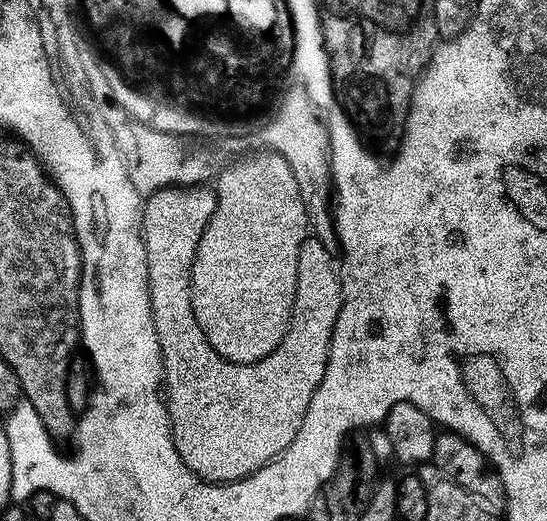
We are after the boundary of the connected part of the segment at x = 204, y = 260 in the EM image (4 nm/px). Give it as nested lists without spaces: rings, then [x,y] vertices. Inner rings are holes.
[[[279,151],[252,152],[224,169],[214,183],[214,215],[202,234],[191,266],[191,307],[211,347],[232,363],[254,363],[278,346],[292,318],[297,292],[298,252],[310,227],[301,188]]]

